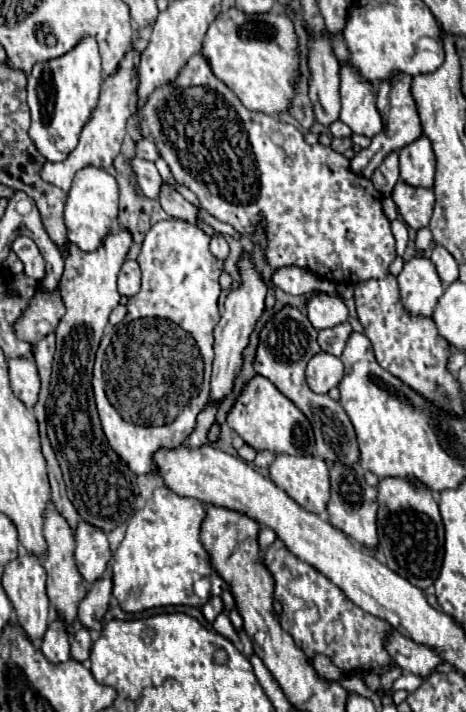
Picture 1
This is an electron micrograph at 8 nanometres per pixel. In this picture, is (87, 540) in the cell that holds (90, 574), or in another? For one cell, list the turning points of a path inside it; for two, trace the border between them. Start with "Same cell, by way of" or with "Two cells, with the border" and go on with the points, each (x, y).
Same cell, by way of (92, 558)

